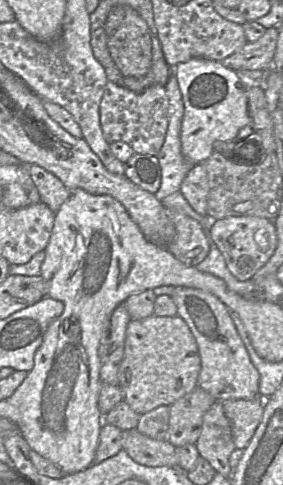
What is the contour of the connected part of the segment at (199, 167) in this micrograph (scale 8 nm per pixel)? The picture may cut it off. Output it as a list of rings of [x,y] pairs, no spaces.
[[[202,163],[193,165],[181,183],[181,193],[200,215],[207,215],[209,191],[207,172]]]

